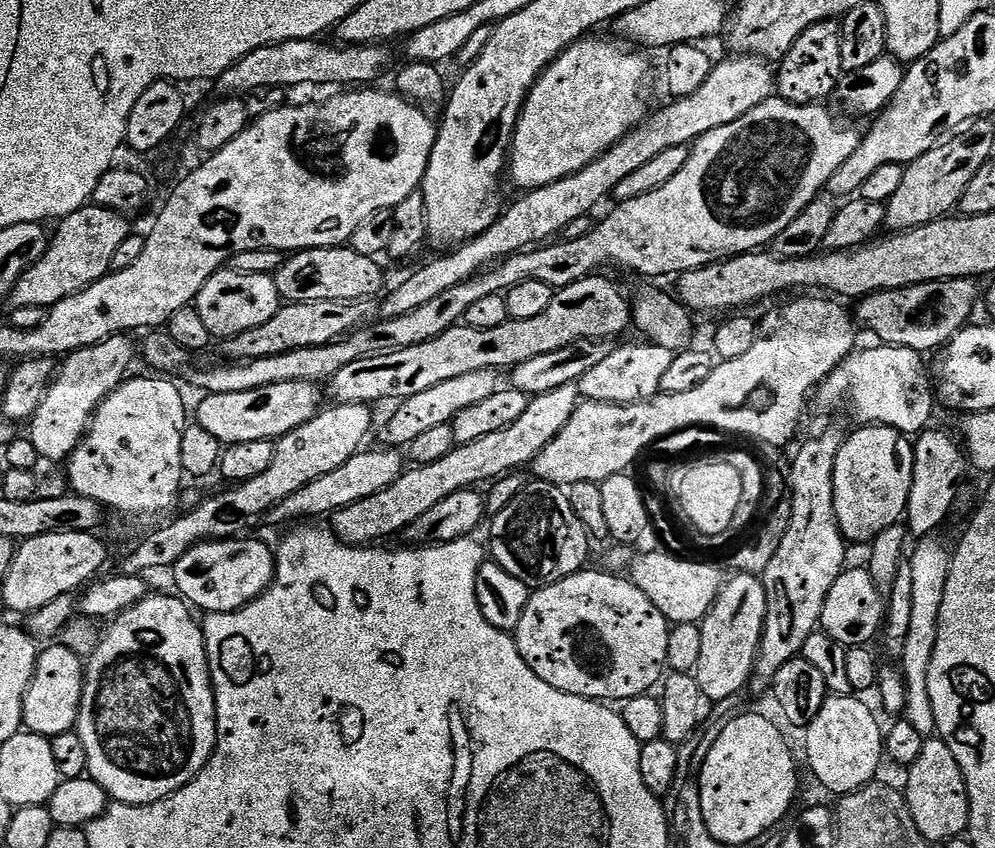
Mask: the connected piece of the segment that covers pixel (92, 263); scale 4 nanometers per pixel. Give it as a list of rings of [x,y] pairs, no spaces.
[[[92,202],[87,206],[72,212],[59,221],[54,228],[46,254],[37,264],[30,266],[18,278],[10,297],[12,308],[38,306],[51,308],[53,304],[62,302],[62,298],[70,298],[70,294],[89,288],[103,276],[112,271],[112,259],[118,251],[118,246],[126,242],[130,234],[129,217],[112,208],[101,208]]]

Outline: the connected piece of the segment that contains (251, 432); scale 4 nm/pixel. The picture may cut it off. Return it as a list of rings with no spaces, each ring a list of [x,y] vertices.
[[[278,382],[254,390],[208,394],[197,406],[196,412],[194,408],[194,420],[202,426],[202,430],[210,430],[210,434],[214,434],[214,438],[218,438],[224,446],[259,440],[275,442],[290,434],[290,430],[315,418],[322,408],[320,392],[322,396],[321,385],[316,382]]]

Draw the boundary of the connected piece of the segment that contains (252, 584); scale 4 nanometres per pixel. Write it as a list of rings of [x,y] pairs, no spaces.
[[[229,538],[227,540],[205,540],[203,544],[195,544],[174,566],[176,572],[175,591],[193,609],[201,613],[210,612],[237,612],[239,608],[245,608],[251,600],[258,599],[272,584],[276,578],[276,558],[273,549],[267,548],[260,540],[244,540],[248,538]]]

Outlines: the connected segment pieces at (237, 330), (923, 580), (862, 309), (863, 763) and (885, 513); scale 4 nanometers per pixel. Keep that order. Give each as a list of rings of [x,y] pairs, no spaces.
[[[225,266],[209,278],[206,286],[202,286],[194,307],[214,338],[235,338],[246,330],[254,330],[254,326],[262,326],[262,322],[270,322],[282,307],[282,297],[271,275],[238,272]]]
[[[920,544],[913,556],[911,553],[910,563],[914,570],[914,599],[910,634],[906,634],[904,639],[902,657],[902,671],[906,682],[906,706],[902,716],[910,722],[910,726],[914,726],[914,730],[918,730],[918,734],[928,738],[936,732],[934,706],[930,706],[928,689],[930,658],[934,658],[934,642],[938,642],[938,618],[942,614],[942,598],[946,598],[946,578],[950,574],[950,552],[940,544]]]
[[[975,279],[935,280],[925,284],[915,284],[909,288],[895,288],[885,292],[872,292],[863,297],[854,308],[854,316],[861,325],[872,328],[877,341],[894,348],[909,348],[921,354],[932,354],[943,348],[960,329],[967,325],[971,318],[972,308],[978,301]]]
[[[829,695],[822,710],[818,710],[818,718],[806,729],[806,755],[816,780],[824,788],[835,794],[856,792],[865,784],[877,779],[876,771],[880,768],[880,759],[885,759],[885,733],[880,732],[880,724],[876,716],[863,704],[859,695]]]
[[[860,426],[855,429],[857,432],[845,439],[844,445],[838,450],[838,458],[834,462],[834,510],[838,518],[838,526],[842,530],[845,541],[852,542],[857,540],[858,543],[867,545],[875,540],[878,534],[882,534],[882,530],[886,530],[890,526],[901,523],[902,517],[908,511],[908,499],[910,498],[910,486],[912,485],[912,471],[914,470],[914,447],[913,441],[909,439],[903,432],[897,432],[894,428],[885,428],[883,426]]]

